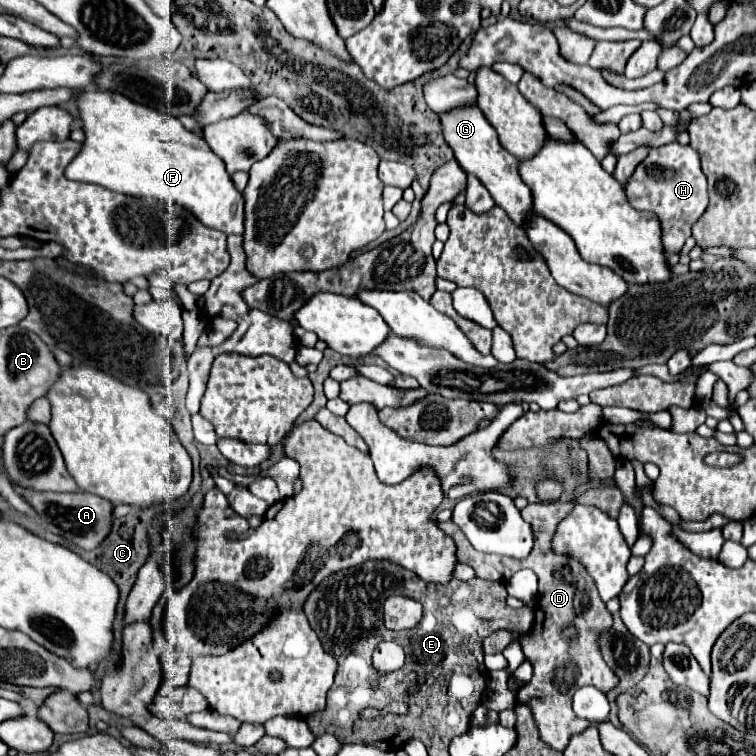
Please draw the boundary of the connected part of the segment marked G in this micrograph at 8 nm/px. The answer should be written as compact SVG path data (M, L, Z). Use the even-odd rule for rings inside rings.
M465 105L465 107L459 107L459 109L447 111L447 113L439 113L439 119L441 119L445 143L453 149L455 159L461 165L461 169L465 173L477 175L479 181L487 187L487 191L495 199L495 203L503 211L507 211L507 215L517 225L521 225L521 221L525 219L525 213L529 213L529 209L531 209L531 191L519 177L517 159L507 149L501 147L497 133L487 123L481 109L475 107L475 105Z

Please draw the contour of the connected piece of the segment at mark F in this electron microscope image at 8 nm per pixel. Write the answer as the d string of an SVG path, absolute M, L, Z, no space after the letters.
M99 87L81 91L77 97L77 107L83 121L85 139L79 155L65 169L67 179L95 183L125 195L153 197L163 203L179 203L207 227L225 231L227 235L243 235L243 195L235 189L225 163L209 149L203 137L187 131L179 119L163 111L153 111L151 107L125 99L125 95L117 95L115 91L105 91Z

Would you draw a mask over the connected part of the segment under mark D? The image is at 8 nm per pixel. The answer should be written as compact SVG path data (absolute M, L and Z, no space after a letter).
M567 513L545 515L545 525L543 527L537 525L537 529L535 529L535 547L525 559L509 559L509 557L501 557L501 555L487 555L487 553L473 551L471 543L465 539L465 535L459 531L459 527L453 521L437 523L441 527L441 531L455 541L455 545L457 545L457 561L463 561L463 563L471 565L479 579L503 581L505 583L515 571L525 569L525 567L529 567L529 569L533 569L537 573L537 577L539 577L539 597L537 597L537 607L535 607L535 623L533 623L533 629L531 629L531 633L527 637L519 637L521 649L523 649L527 661L533 667L533 679L523 689L517 691L515 705L525 705L525 707L531 709L541 740L551 749L561 752L567 747L571 737L581 733L590 725L588 721L580 719L571 710L573 691L577 691L583 685L593 685L597 689L613 689L619 683L617 675L603 661L603 657L599 653L599 645L597 645L599 631L609 629L611 623L613 623L611 613L607 611L605 603L601 601L601 597L597 593L597 587L595 587L593 579L589 579L585 567L581 567L581 563L577 563L577 559L569 559L565 555L557 555L551 549L553 531L557 529L559 519L565 519L565 515Z

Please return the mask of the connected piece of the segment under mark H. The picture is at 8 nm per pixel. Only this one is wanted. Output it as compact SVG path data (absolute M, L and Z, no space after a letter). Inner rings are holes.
M677 141L651 149L647 159L631 175L625 195L633 209L651 211L657 215L661 223L663 247L669 253L681 251L681 247L685 245L685 239L691 237L693 223L705 213L709 205L707 179L701 171L699 153L691 145L683 147Z

